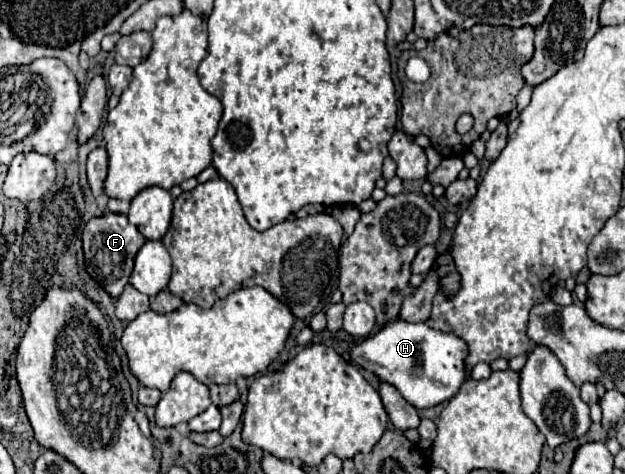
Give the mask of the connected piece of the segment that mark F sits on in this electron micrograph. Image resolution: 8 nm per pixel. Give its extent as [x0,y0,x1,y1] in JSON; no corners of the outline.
[82,213,146,299]

